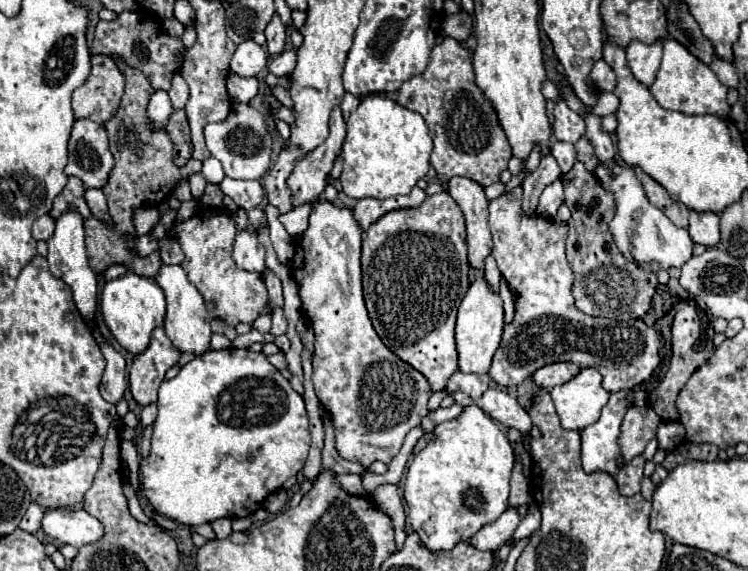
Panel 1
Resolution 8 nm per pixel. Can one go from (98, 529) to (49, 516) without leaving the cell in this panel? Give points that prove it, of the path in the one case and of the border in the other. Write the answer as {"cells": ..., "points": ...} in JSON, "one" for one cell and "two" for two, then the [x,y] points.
{"cells":"one","points":[[85,533]]}

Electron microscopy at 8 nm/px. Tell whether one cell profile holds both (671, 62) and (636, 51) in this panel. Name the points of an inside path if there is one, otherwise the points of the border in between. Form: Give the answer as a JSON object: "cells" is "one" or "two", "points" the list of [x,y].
{"cells":"two","points":[[649,86],[654,82],[656,73],[660,69],[663,57],[662,41]]}

